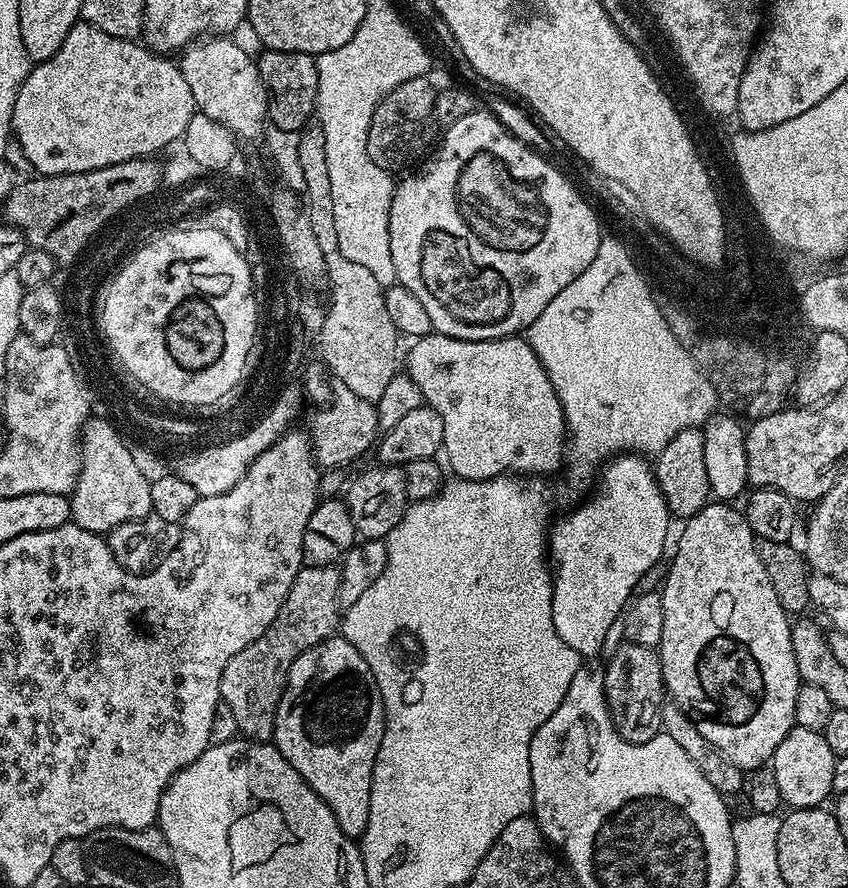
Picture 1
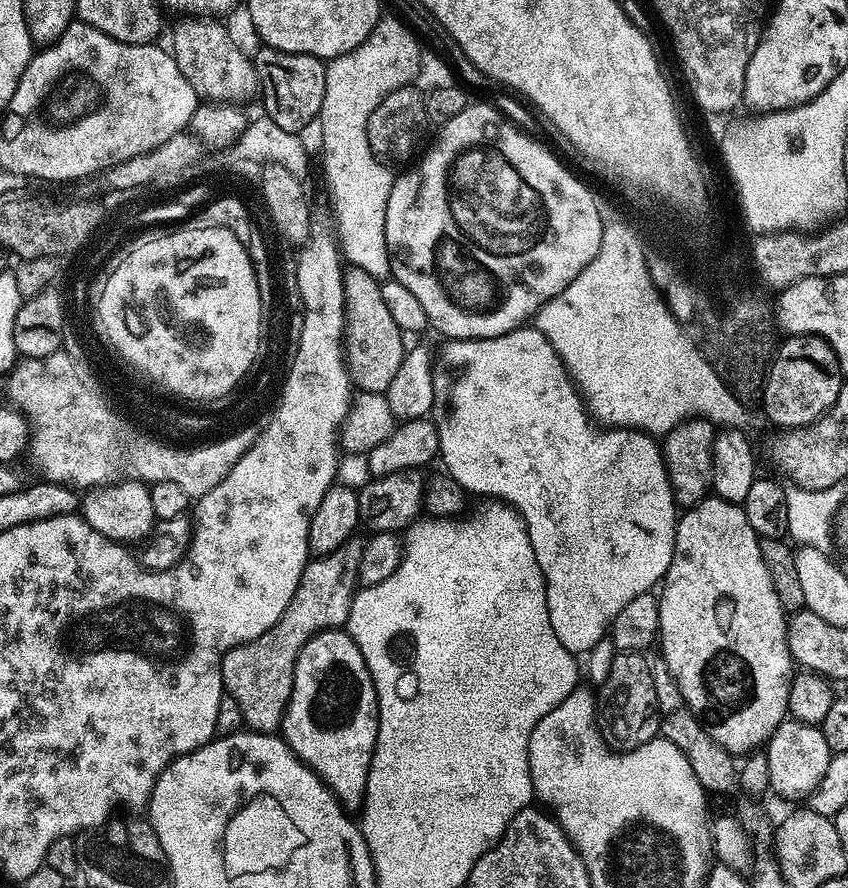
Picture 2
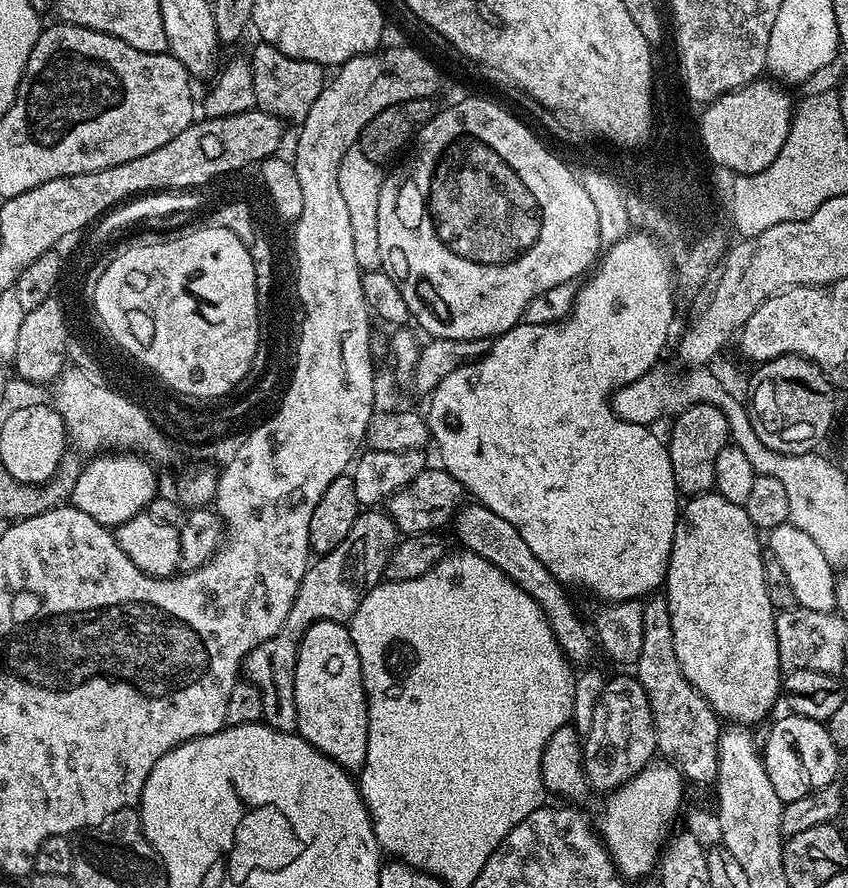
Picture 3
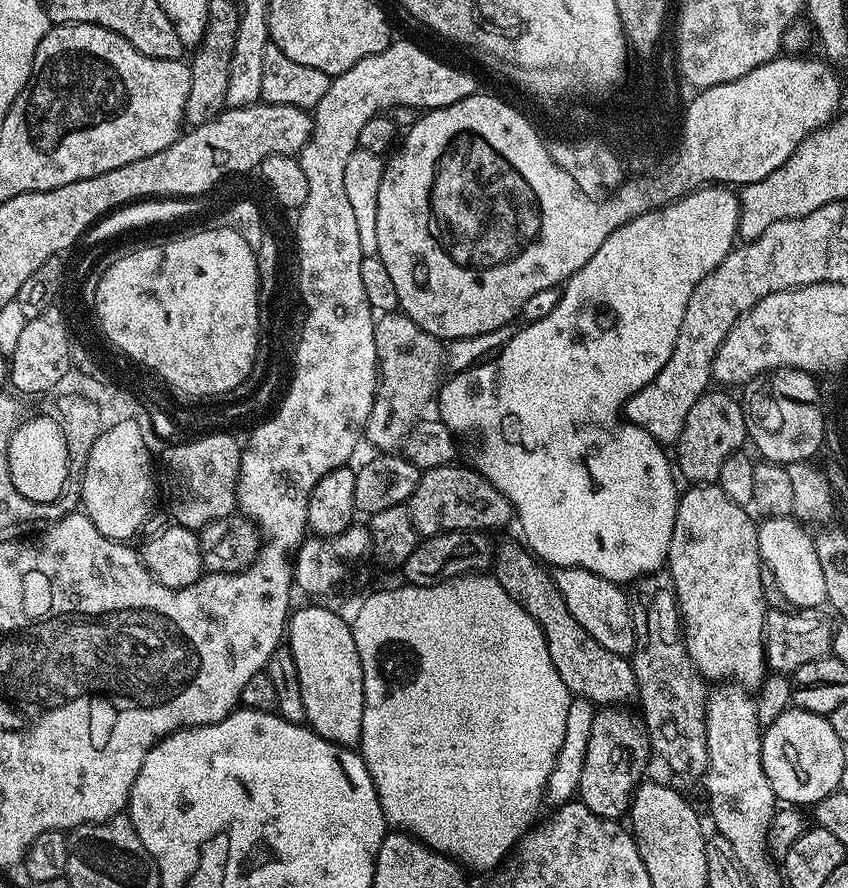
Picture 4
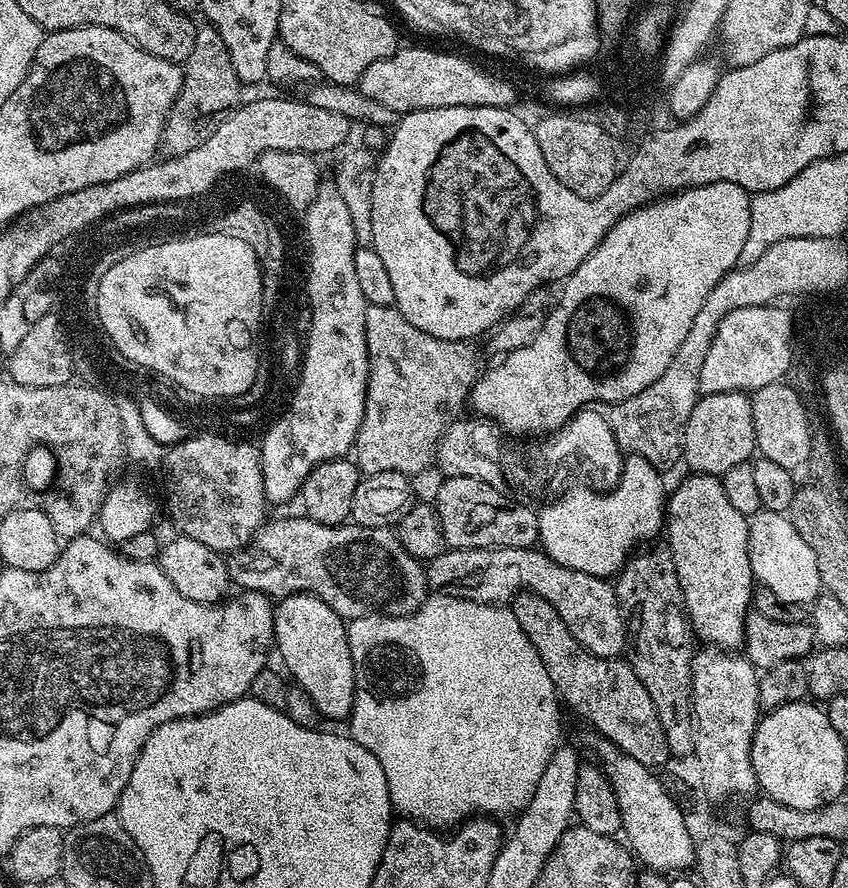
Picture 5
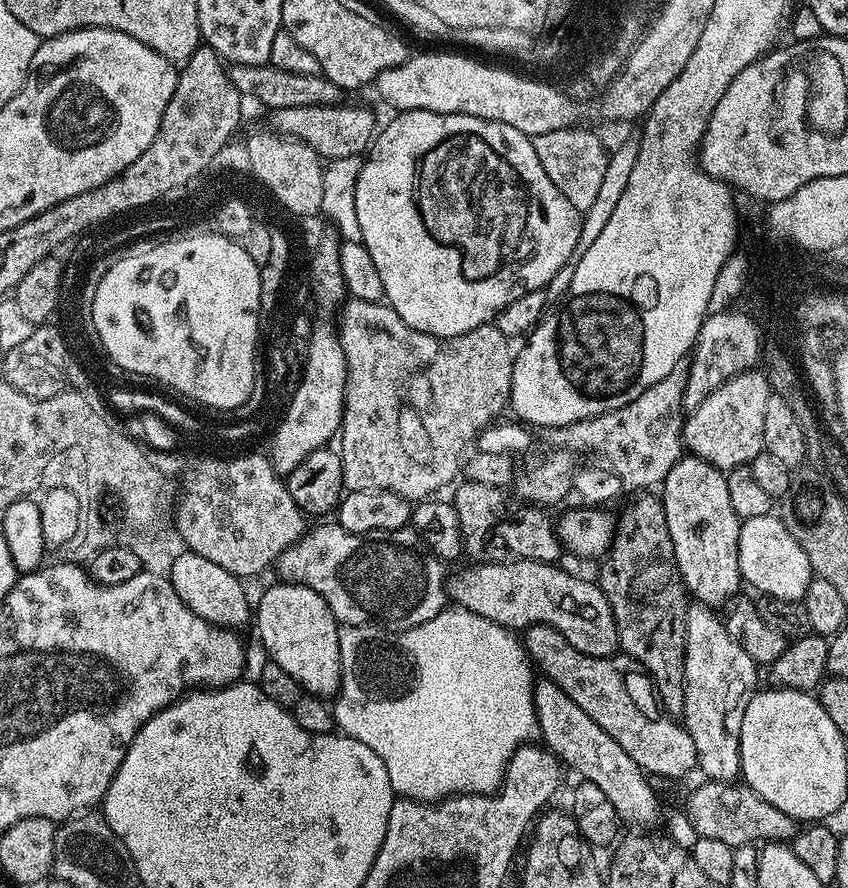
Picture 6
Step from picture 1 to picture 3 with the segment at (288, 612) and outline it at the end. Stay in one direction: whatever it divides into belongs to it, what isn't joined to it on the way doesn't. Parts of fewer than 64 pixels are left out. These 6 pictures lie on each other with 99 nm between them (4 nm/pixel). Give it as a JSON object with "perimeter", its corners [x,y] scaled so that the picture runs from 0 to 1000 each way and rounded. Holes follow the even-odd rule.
{"perimeter":[[[429,574],[417,588],[413,601],[393,620],[374,625],[367,632],[349,666],[342,691],[337,700],[314,723],[300,727],[288,742],[287,765],[302,774],[309,786],[310,814],[329,824],[349,824],[351,795],[347,791],[347,759],[349,758],[349,734],[366,705],[381,698],[395,703],[414,699],[422,687],[425,672],[430,666],[429,626],[434,631],[456,632],[467,618],[469,596],[467,589],[453,574]]]}

